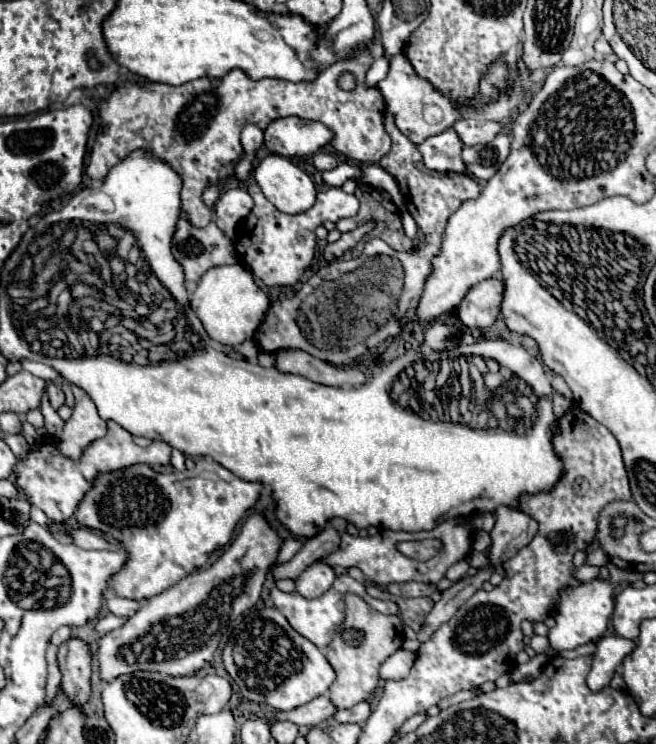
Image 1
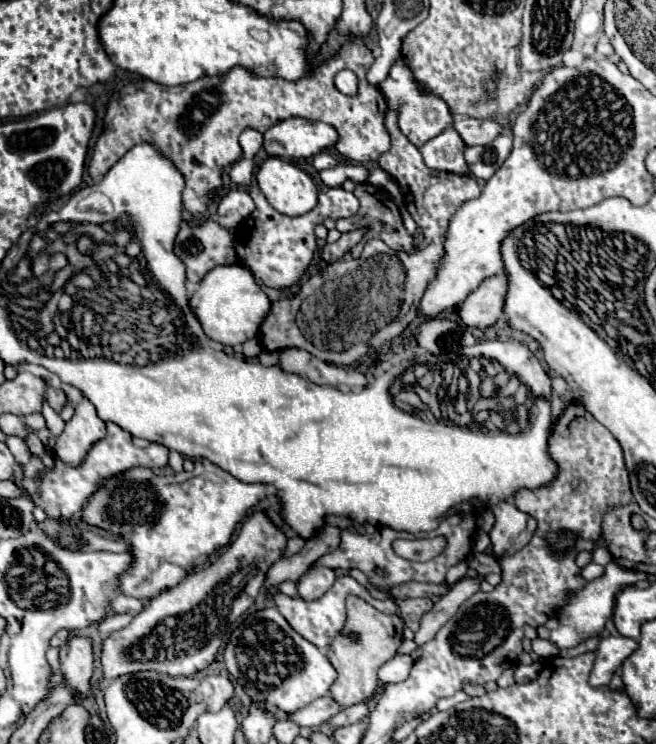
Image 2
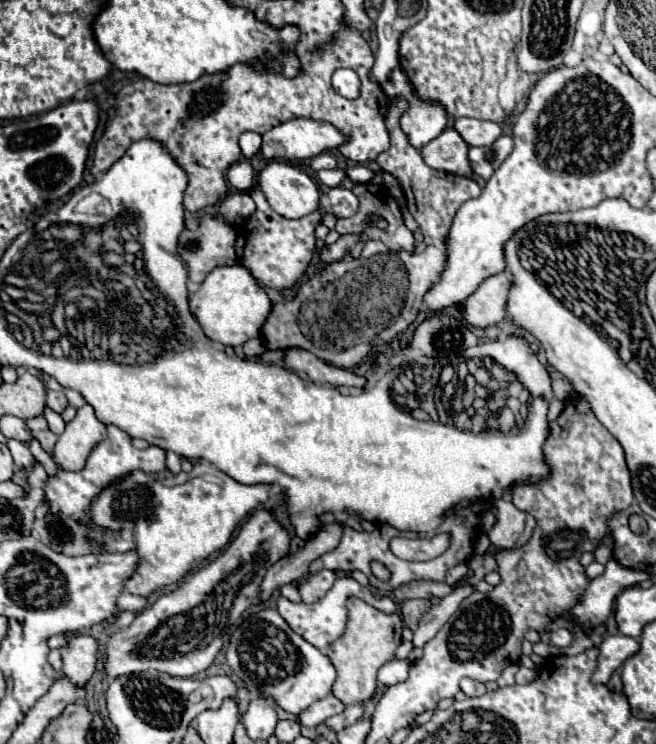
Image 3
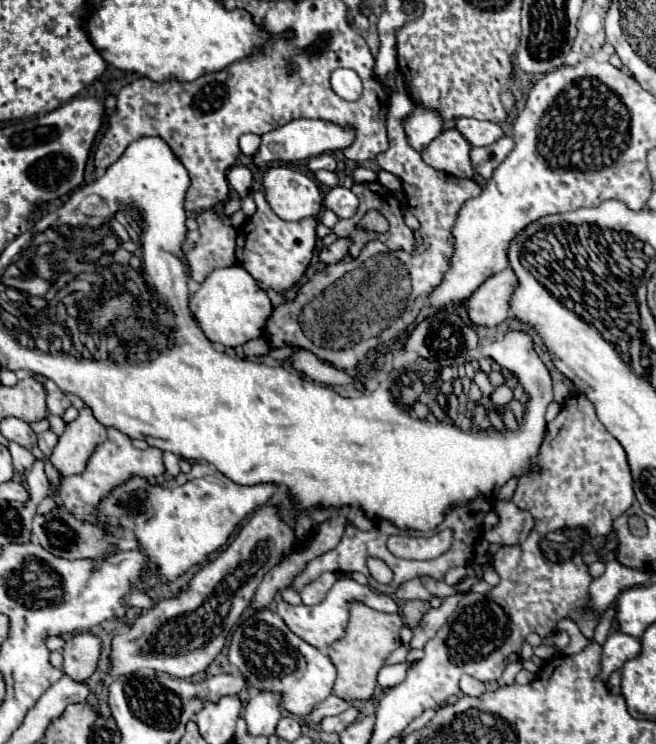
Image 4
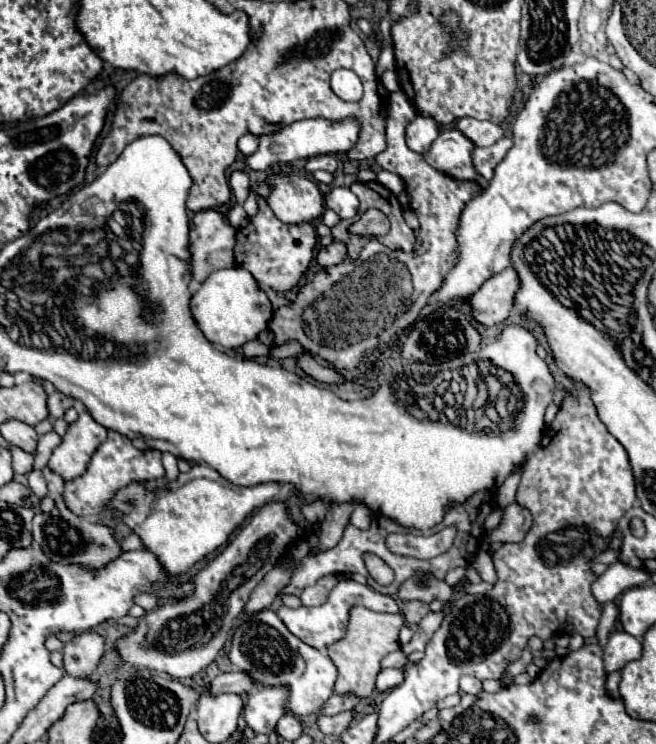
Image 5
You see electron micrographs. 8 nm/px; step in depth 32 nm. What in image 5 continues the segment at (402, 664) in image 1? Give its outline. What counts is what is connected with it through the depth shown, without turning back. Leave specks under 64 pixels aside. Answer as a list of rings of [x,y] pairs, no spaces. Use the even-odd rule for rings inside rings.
[[[394,668],[382,670],[382,672],[378,674],[378,678],[376,678],[376,690],[378,690],[378,692],[392,690],[392,688],[396,688],[402,680],[404,680],[404,674],[402,674],[400,670],[394,670]]]

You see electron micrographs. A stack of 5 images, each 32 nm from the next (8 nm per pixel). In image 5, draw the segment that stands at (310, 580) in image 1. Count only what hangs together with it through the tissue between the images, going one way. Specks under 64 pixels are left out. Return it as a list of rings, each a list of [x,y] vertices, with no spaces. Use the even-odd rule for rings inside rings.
[[[324,576],[314,586],[304,588],[304,592],[300,594],[302,606],[320,606],[320,604],[324,604],[324,600],[328,600],[328,592],[336,586],[336,582],[338,582],[336,576]]]

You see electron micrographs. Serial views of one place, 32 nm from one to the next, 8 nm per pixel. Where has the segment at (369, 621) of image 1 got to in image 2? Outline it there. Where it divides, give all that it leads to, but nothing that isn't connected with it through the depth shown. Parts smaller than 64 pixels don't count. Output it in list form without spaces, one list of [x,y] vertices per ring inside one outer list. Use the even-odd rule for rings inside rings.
[[[348,596],[346,608],[348,608],[346,626],[342,634],[334,638],[334,642],[328,646],[326,652],[330,664],[338,672],[338,678],[332,684],[330,694],[344,708],[358,702],[366,702],[376,692],[378,686],[376,672],[384,662],[394,658],[398,646],[402,644],[402,630],[404,630],[404,622],[400,620],[400,616],[382,614],[358,596]]]

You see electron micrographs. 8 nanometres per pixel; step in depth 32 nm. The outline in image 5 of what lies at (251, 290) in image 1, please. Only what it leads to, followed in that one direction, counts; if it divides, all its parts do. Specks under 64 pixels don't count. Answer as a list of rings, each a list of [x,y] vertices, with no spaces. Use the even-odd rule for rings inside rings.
[[[242,266],[212,272],[212,276],[208,276],[208,280],[204,280],[200,290],[192,296],[190,308],[206,340],[224,348],[240,348],[258,338],[258,334],[268,328],[272,318],[272,304],[268,296],[260,290],[254,276]]]

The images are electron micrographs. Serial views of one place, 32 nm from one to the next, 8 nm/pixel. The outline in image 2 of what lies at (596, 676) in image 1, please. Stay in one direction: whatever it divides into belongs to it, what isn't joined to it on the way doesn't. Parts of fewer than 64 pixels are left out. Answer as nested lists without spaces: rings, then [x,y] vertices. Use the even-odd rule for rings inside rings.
[[[604,636],[598,650],[594,670],[590,674],[592,686],[606,686],[616,668],[638,648],[636,640],[626,636]]]

